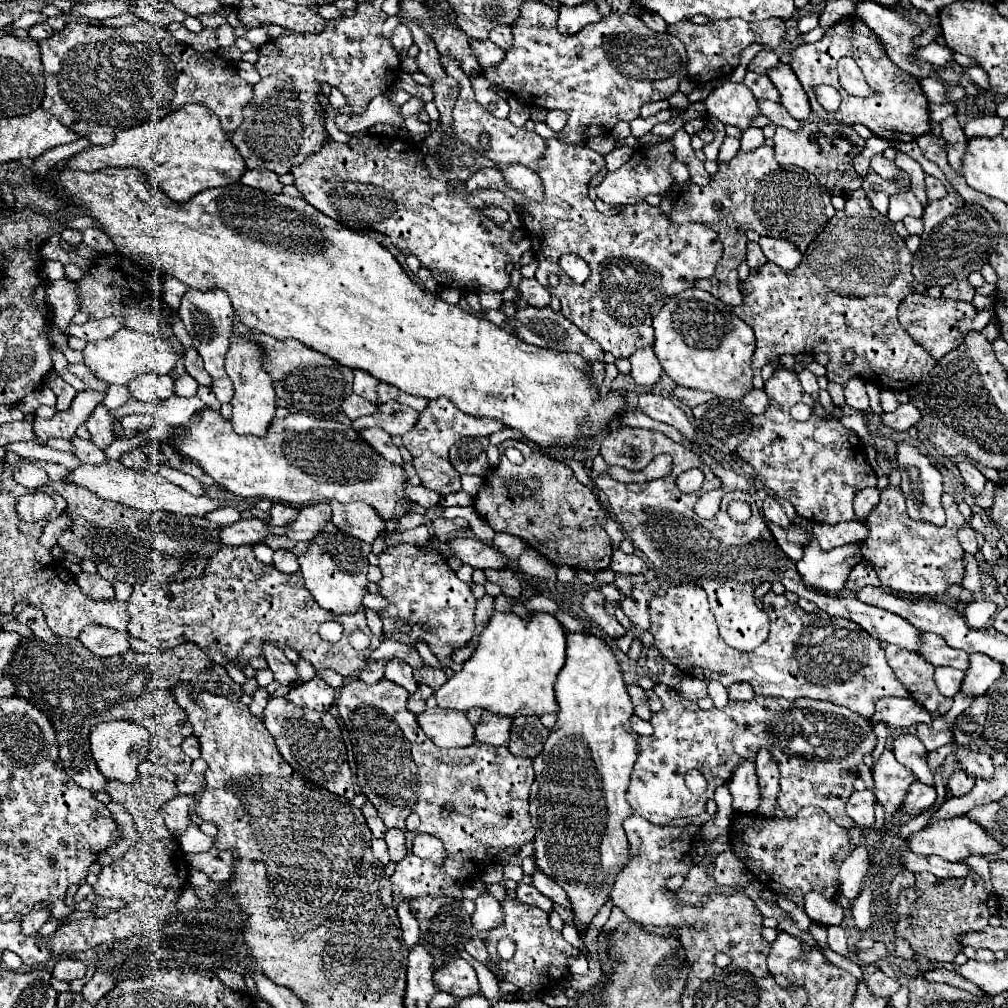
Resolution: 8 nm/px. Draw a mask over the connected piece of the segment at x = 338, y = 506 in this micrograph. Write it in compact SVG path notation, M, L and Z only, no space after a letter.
M329 501L331 505L331 521L335 523L337 529L365 541L365 543L373 543L373 539L385 531L385 523L383 519L379 519L379 515L375 513L373 507L369 507L367 503L339 503L339 501Z

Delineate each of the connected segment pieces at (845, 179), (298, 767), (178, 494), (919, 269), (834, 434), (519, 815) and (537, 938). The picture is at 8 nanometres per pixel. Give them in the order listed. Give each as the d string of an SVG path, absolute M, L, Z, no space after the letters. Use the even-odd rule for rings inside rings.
M803 121L799 131L789 131L785 127L777 127L775 131L775 159L781 165L797 165L807 173L815 175L821 185L839 197L849 197L855 189L861 187L861 177L853 169L853 157L859 155L865 147L865 139L861 139L851 125L845 123L827 123L827 121Z
M273 697L265 709L265 727L275 737L277 749L283 759L305 779L313 781L327 791L341 795L345 799L355 797L353 775L347 763L347 751L341 737L341 729L337 719L331 713L317 713L311 709L295 707L285 697Z
M107 461L103 465L91 465L85 463L77 469L73 469L67 475L67 481L77 483L89 491L93 491L95 495L99 495L101 499L107 501L115 501L121 503L125 507L131 509L139 509L139 511L169 511L169 513L181 513L181 515L199 515L203 517L205 513L223 507L225 503L219 499L211 499L207 495L203 497L193 497L191 493L187 493L185 489L173 485L171 481L163 479L157 473L151 473L147 469L127 469L121 465L121 461Z
M947 183L947 197L939 201L929 201L923 211L923 235L921 247L913 253L913 275L925 287L947 287L957 279L967 279L969 273L981 271L987 263L991 251L997 245L997 223L987 213L987 209L967 203L961 195Z
M775 369L773 377L765 381L765 393L769 395L769 407L765 413L753 417L751 435L747 437L745 443L741 443L737 447L737 453L755 469L757 479L767 489L771 489L775 495L787 499L795 507L799 517L803 517L807 521L815 521L815 523L829 523L829 525L835 525L841 521L853 521L855 519L855 513L853 513L855 493L865 487L877 487L877 475L865 459L865 449L863 449L863 443L857 437L857 433L847 429L835 417L829 417L825 421L825 419L819 419L815 413L803 423L795 421L789 415L789 409L795 403L807 403L809 407L813 407L813 399L809 393L803 391L801 381L793 371Z
M351 679L343 685L337 711L349 731L349 739L355 753L357 763L357 785L361 793L373 803L383 819L387 829L401 829L407 841L407 857L397 863L395 873L391 875L393 883L393 905L397 907L401 901L415 899L419 895L447 895L457 901L463 901L461 889L473 881L477 881L483 871L497 859L497 855L505 849L521 849L525 843L533 841L535 829L529 819L529 789L535 779L533 763L529 757L515 757L507 747L491 747L484 743L474 743L464 748L453 748L445 751L437 747L427 735L421 731L417 719L407 709L409 693L381 679L375 685L367 685L361 679ZM417 813L421 817L421 827L417 831L407 831L405 819ZM417 833L429 833L443 841L447 849L447 859L443 865L421 863L419 857L413 855L411 843Z
M507 899L503 903L503 915L505 915L505 923L493 931L489 931L489 937L485 941L487 945L487 951L489 951L489 957L497 963L497 967L503 971L505 979L515 983L521 991L527 991L527 993L537 993L537 995L543 995L547 993L553 985L561 983L567 975L569 975L569 969L567 969L567 957L571 955L581 955L579 949L571 947L563 935L559 931L555 931L551 925L549 925L549 915L545 911L541 911L539 907L531 907L531 905L525 905L521 903L519 899ZM501 937L513 937L515 939L515 955L509 959L509 961L503 961L499 955L497 955L497 943Z

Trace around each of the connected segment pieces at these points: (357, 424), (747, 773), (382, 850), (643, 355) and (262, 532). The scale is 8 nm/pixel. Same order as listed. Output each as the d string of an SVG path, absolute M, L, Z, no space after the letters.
M387 401L377 405L377 415L371 417L359 417L351 423L355 431L363 431L367 427L381 427L389 435L405 435L415 423L419 413L407 405L401 405L397 401Z
M743 761L731 777L731 785L727 783L733 797L733 811L755 815L761 803L759 783L755 775L755 765L751 761Z
M373 839L371 841L371 849L373 849L373 855L375 859L385 867L389 863L389 853L387 853L387 843L383 839Z
M651 347L635 351L629 357L629 361L631 361L631 377L637 385L649 387L649 385L655 385L659 381L663 369L661 369L661 363L657 361Z
M239 519L237 523L231 525L221 525L219 531L219 541L223 545L255 545L263 537L267 537L269 523L261 519Z

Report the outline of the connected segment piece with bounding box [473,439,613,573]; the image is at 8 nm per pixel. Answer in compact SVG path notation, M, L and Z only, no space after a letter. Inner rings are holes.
M507 439L499 449L499 465L491 469L491 473L483 479L483 487L475 497L475 511L493 527L493 531L503 531L523 539L531 549L547 557L551 563L569 565L573 569L585 571L603 571L611 563L611 541L603 529L605 525L605 511L601 509L599 501L595 499L593 491L581 485L571 467L565 463L557 463L543 455L541 451L527 451L529 443ZM507 447L515 447L523 453L525 463L513 465L503 451ZM509 477L521 477L529 489L533 491L535 499L523 499L513 495L505 483Z

